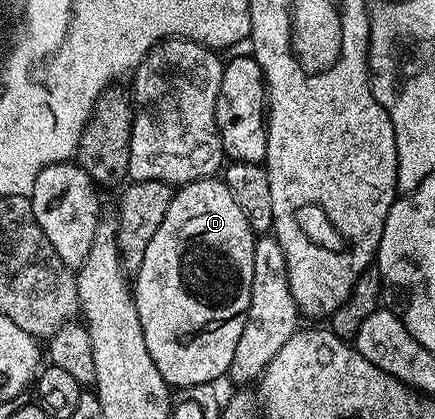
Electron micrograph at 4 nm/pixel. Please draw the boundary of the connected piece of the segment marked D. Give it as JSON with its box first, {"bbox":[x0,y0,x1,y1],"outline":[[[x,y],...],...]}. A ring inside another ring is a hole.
{"bbox":[131,177,257,388],"outline":[[[220,177],[200,178],[180,187],[171,200],[171,208],[167,208],[167,216],[163,216],[163,224],[159,224],[159,232],[151,236],[151,244],[147,244],[147,252],[143,252],[143,264],[135,272],[135,281],[131,289],[135,308],[139,312],[139,324],[143,324],[143,340],[147,340],[147,352],[151,352],[151,360],[155,360],[155,368],[159,368],[159,376],[170,388],[184,388],[195,384],[213,384],[216,378],[225,378],[231,368],[231,360],[235,356],[235,348],[239,344],[239,336],[243,336],[243,324],[247,324],[247,308],[251,304],[251,276],[255,276],[255,244],[257,238],[247,224],[247,216],[243,216],[243,208],[235,204],[235,196],[227,188]]]}

